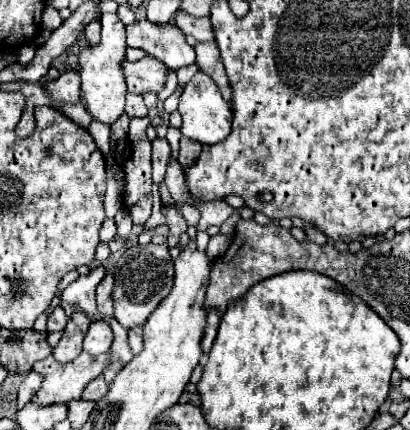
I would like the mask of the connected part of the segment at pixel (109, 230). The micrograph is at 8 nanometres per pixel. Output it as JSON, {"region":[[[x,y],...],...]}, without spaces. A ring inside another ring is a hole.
{"region":[[[106,218],[104,224],[102,224],[102,228],[100,228],[100,240],[102,242],[110,242],[114,236],[116,236],[116,222],[110,220],[110,218]]]}

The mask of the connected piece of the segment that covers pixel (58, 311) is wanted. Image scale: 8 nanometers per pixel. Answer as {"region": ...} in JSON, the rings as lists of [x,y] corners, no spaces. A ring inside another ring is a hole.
{"region":[[[56,306],[56,308],[54,308],[54,312],[52,312],[52,314],[50,314],[50,318],[48,318],[48,330],[50,330],[50,332],[64,330],[66,322],[68,322],[68,318],[66,318],[64,310],[62,310],[60,306]]]}

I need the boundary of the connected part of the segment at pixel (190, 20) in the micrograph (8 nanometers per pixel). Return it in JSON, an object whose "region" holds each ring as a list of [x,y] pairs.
{"region":[[[176,14],[176,24],[182,30],[186,30],[186,34],[194,36],[200,42],[214,40],[210,18],[194,18],[194,16],[188,16],[188,14]]]}

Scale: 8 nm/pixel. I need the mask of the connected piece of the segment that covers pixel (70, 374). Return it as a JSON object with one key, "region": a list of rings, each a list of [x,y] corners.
{"region":[[[82,352],[76,360],[66,364],[56,362],[52,356],[36,362],[32,370],[42,376],[42,386],[30,402],[36,406],[48,406],[80,400],[84,386],[90,380],[98,378],[108,362],[110,354],[90,356],[88,352]]]}

